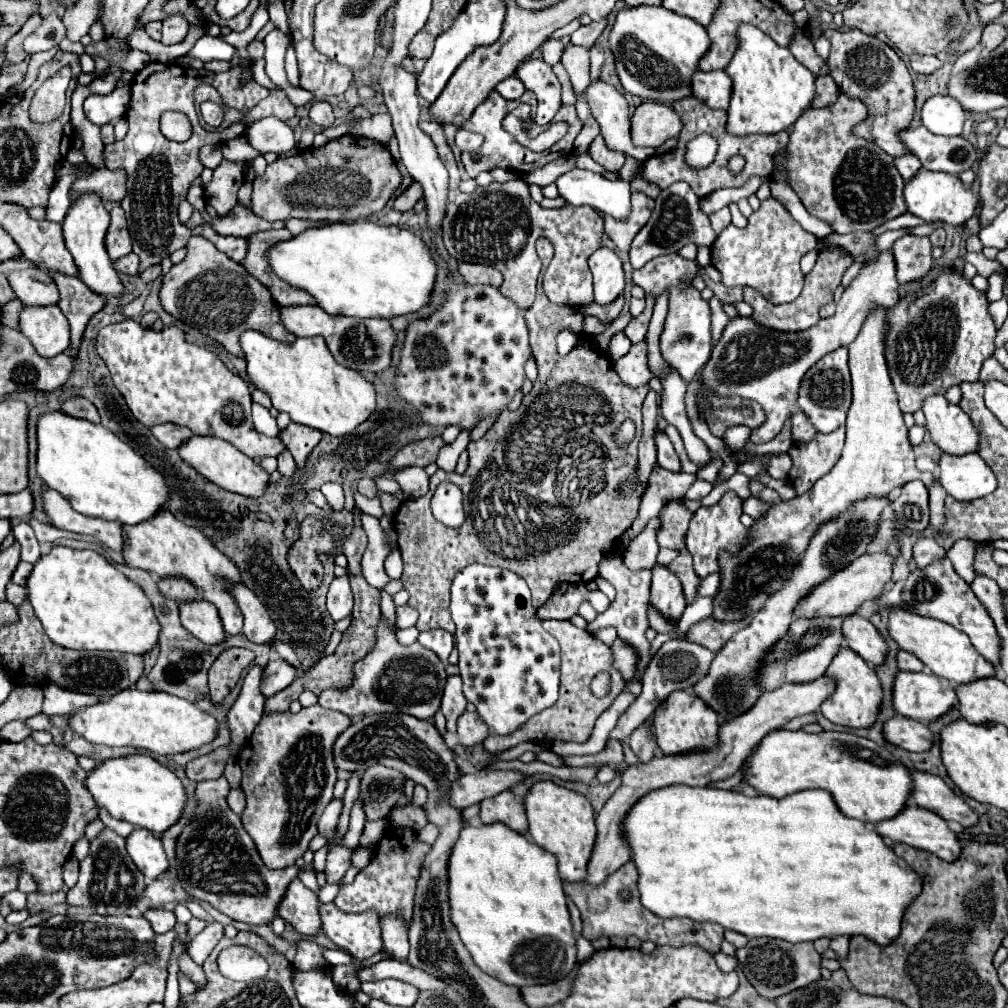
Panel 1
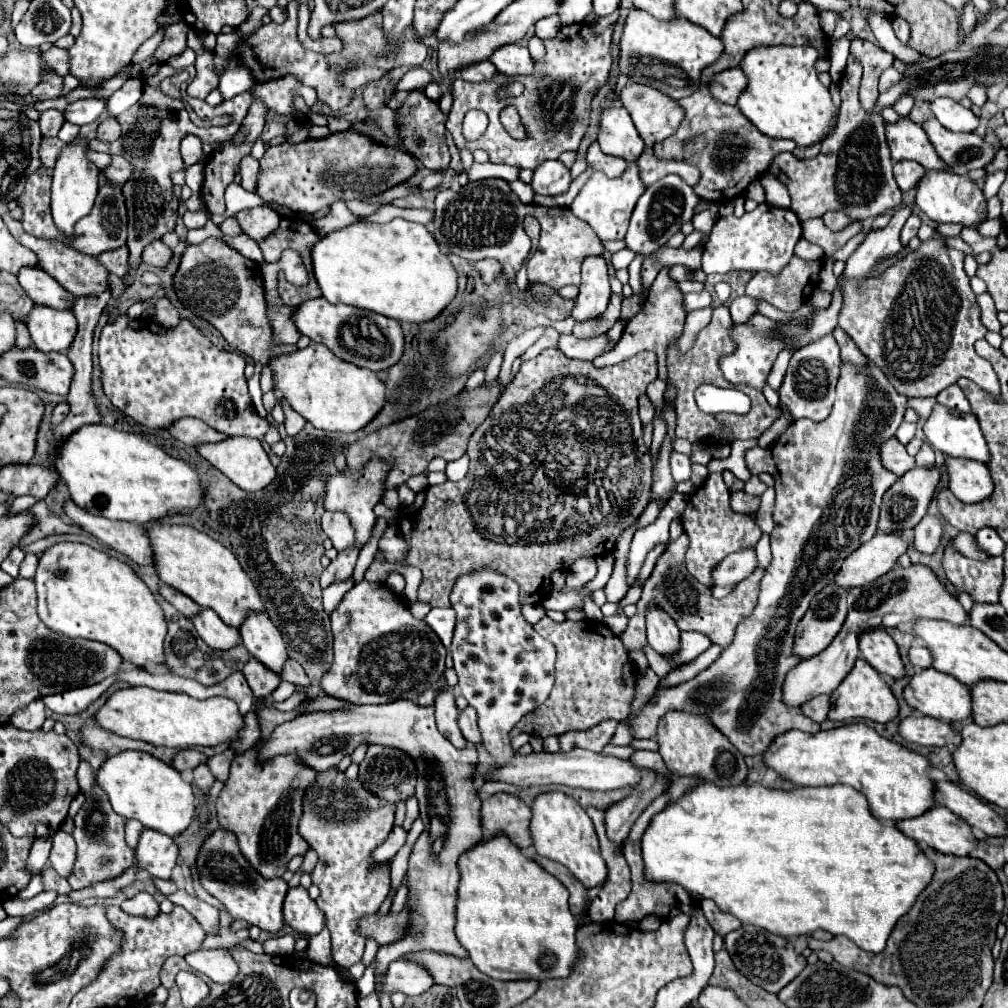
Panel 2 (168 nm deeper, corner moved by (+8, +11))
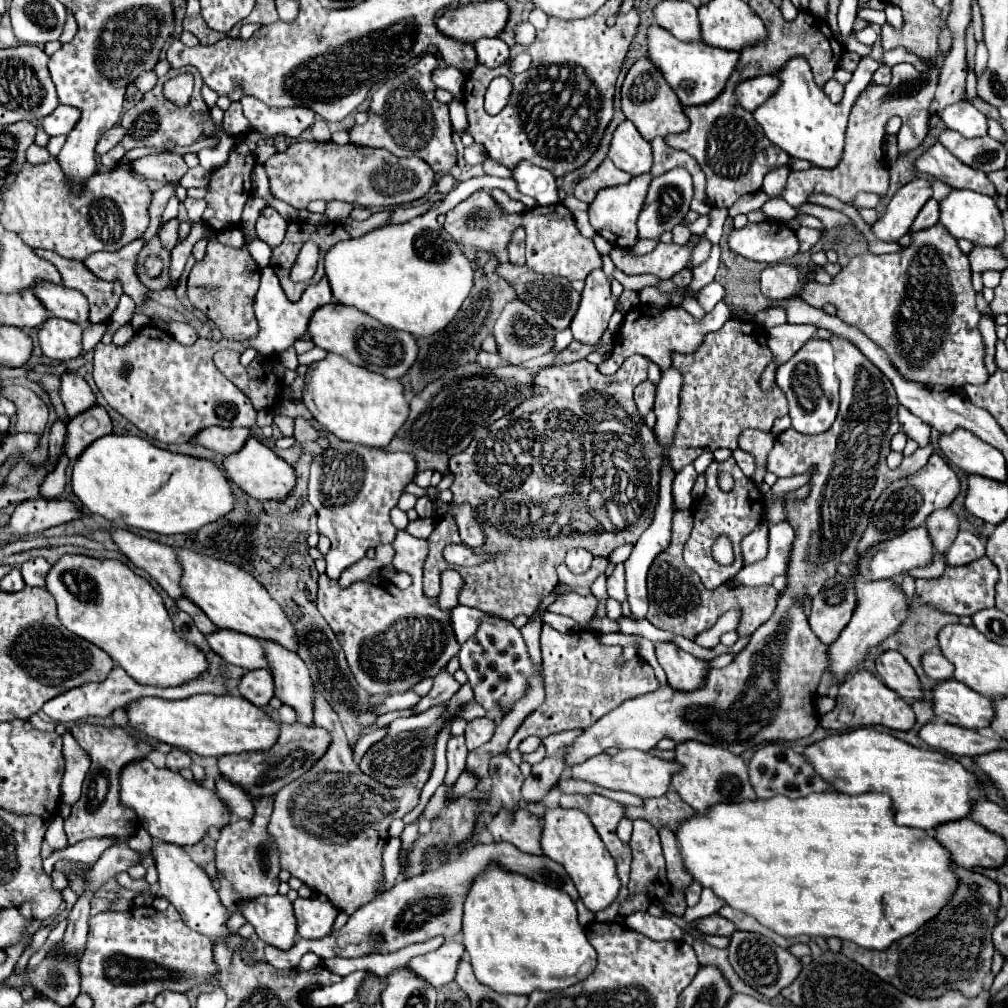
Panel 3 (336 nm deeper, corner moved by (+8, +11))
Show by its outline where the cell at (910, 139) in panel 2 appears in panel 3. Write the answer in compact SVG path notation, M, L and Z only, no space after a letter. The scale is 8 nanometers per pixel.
M934 143L916 159L916 169L922 173L930 173L936 179L948 183L954 189L972 189L990 197L996 197L994 185L988 181L986 173L980 173L962 161L958 161L948 149L940 143Z

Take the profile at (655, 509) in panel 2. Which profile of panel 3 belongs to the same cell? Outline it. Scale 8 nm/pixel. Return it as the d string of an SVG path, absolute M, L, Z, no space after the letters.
M624 544L619 546L607 559L615 565L618 565L618 563L624 563L630 556L633 548L634 546L632 544Z

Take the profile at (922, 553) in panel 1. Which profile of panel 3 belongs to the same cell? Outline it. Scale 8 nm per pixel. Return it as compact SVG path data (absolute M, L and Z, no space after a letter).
M950 509L932 513L932 517L928 517L928 521L924 525L928 529L934 549L940 553L944 553L954 543L956 535L958 535L958 517Z

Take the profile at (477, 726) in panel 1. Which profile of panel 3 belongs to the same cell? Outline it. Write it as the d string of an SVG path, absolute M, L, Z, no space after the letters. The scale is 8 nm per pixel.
M478 717L478 719L468 721L466 731L464 731L466 747L468 747L470 751L472 751L472 749L478 749L480 745L484 745L486 741L492 739L494 729L496 729L496 723L494 723L492 719L488 719L488 717Z

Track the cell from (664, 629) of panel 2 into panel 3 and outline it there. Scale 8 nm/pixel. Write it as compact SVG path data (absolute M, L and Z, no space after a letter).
M672 641L656 643L656 657L668 675L668 683L674 689L688 691L702 685L702 679L708 671L704 659L696 659L694 655L676 647L676 643Z

